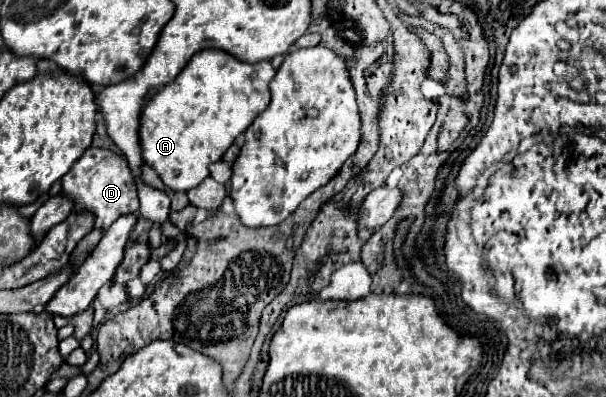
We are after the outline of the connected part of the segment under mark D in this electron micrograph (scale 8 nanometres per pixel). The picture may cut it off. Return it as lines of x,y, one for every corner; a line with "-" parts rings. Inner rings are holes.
89,147
79,157
77,165
73,165
61,181
63,181
63,193
67,197
73,197
73,201
77,201
75,209
89,209
97,217
95,227
107,229
121,215
139,211
137,185
135,185
135,179
127,167
127,161
109,149

